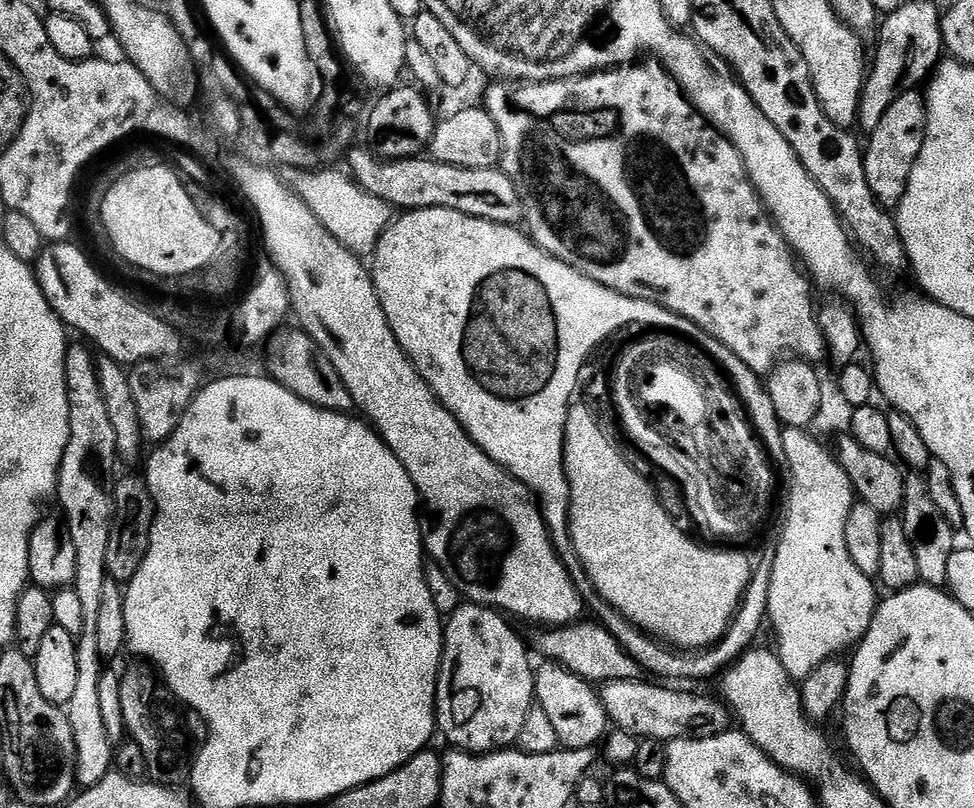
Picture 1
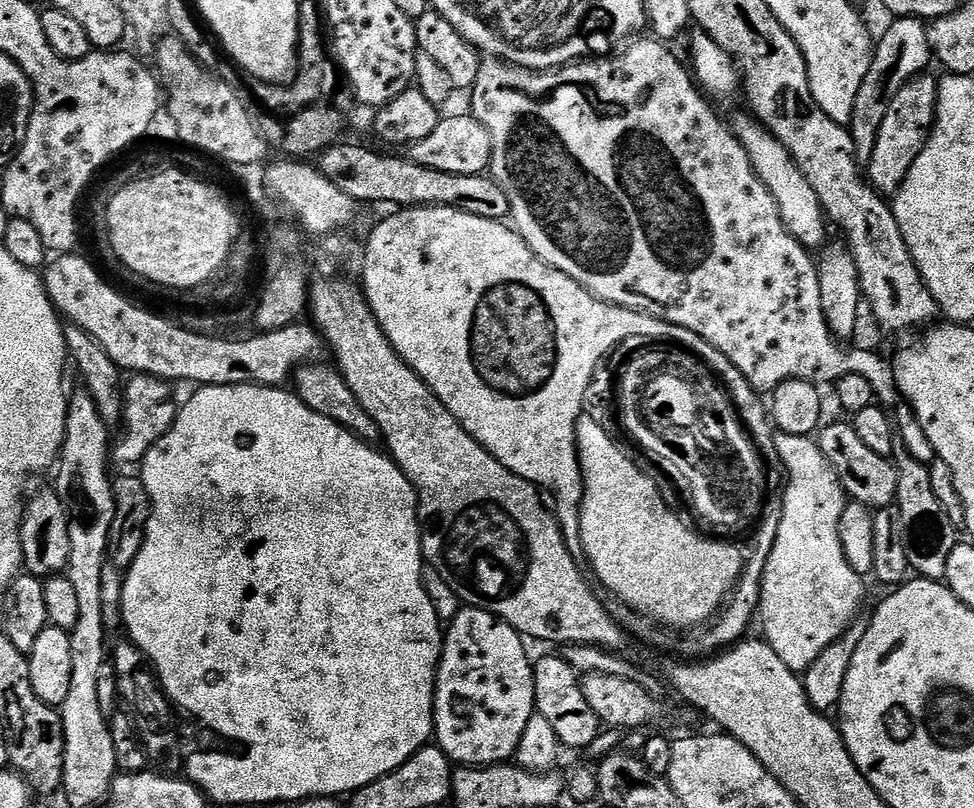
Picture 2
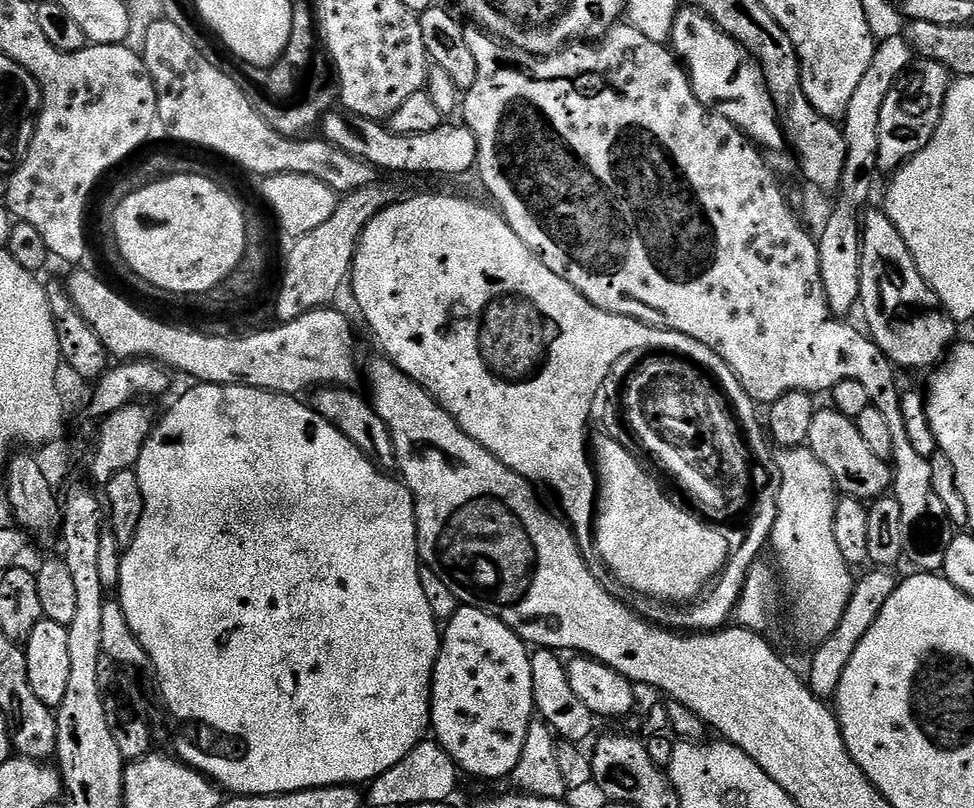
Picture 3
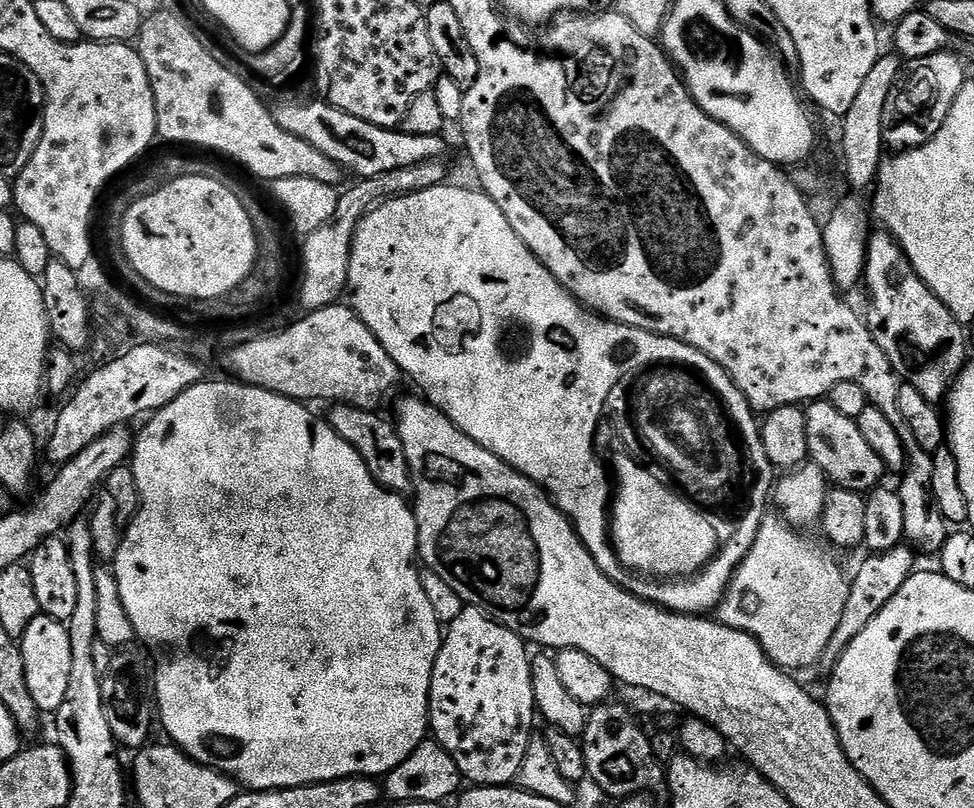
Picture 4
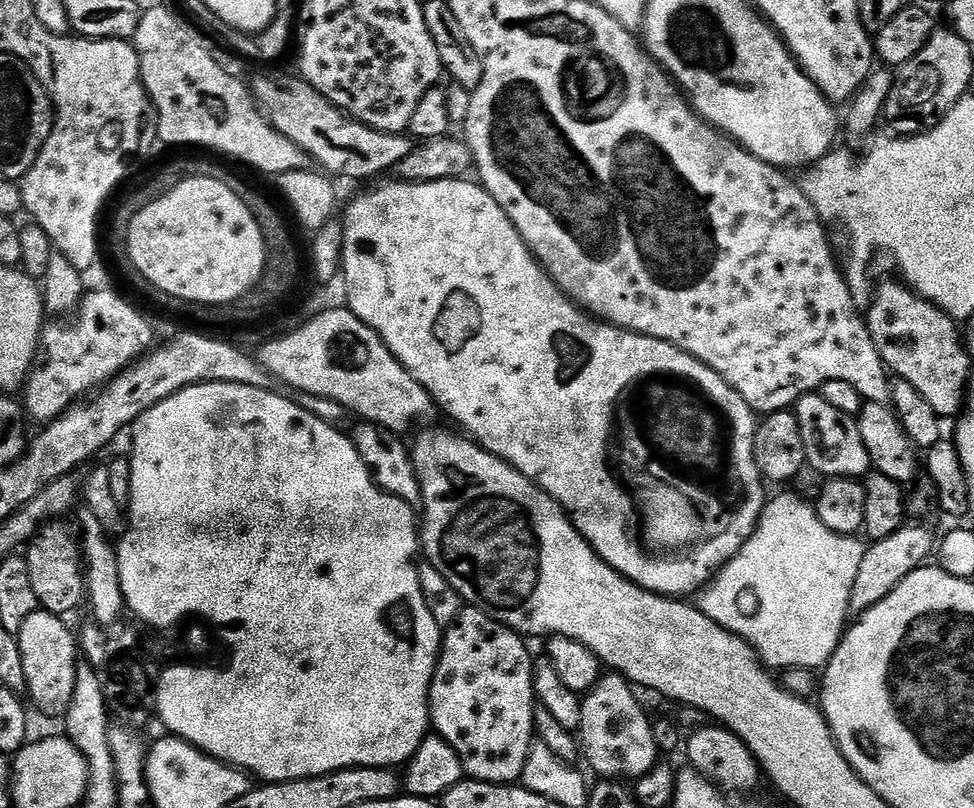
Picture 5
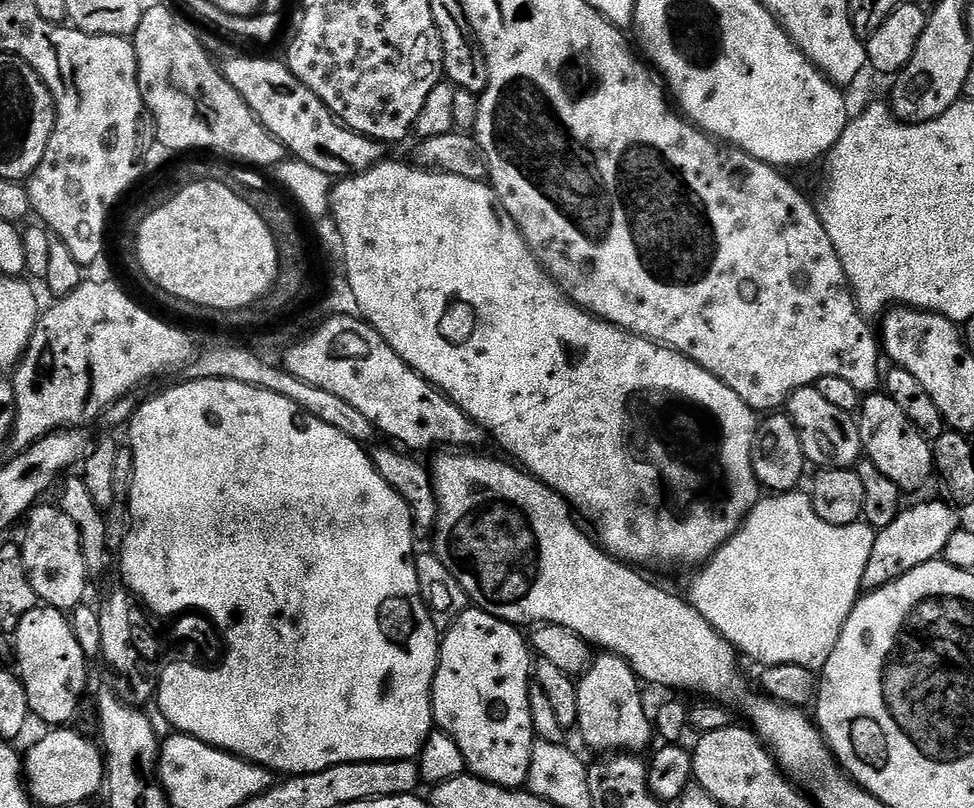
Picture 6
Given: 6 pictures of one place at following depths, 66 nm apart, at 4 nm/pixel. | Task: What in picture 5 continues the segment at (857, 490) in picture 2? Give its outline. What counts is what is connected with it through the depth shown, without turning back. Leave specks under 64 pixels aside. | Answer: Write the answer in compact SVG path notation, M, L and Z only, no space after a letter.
M819 394L803 396L794 405L794 415L802 434L805 461L814 471L821 472L821 477L845 476L854 480L867 477L873 471L870 450L866 450L866 442L862 442L855 416L842 414L842 410L830 406Z

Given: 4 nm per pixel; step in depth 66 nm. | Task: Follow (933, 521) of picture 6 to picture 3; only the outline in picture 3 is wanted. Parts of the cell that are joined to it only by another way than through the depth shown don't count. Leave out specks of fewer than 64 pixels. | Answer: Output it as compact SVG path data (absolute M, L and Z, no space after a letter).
M879 566L873 567L871 570L873 572L866 573L861 580L859 577L853 583L850 602L846 606L846 612L842 614L842 620L835 627L834 634L830 634L830 638L826 638L821 644L815 645L813 652L816 653L812 656L808 676L806 672L806 683L818 697L835 697L838 682L842 680L842 674L846 670L850 658L854 658L854 650L858 650L858 642L862 642L862 638L866 638L866 634L870 630L870 626L874 626L878 614L882 614L882 606L886 606L886 602L890 602L890 594L894 594L898 583L895 571Z

